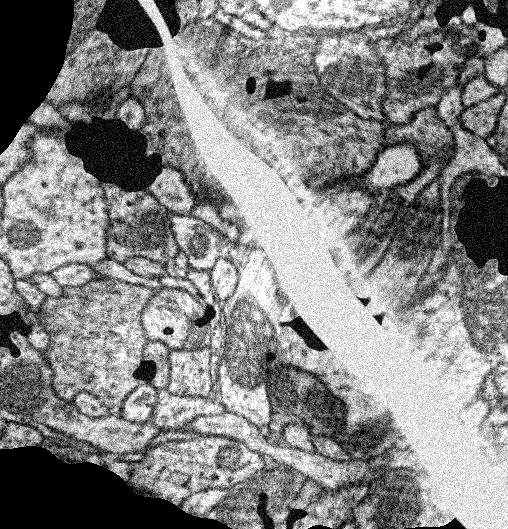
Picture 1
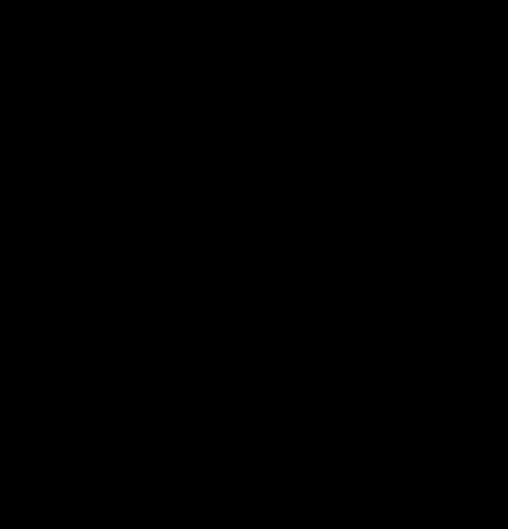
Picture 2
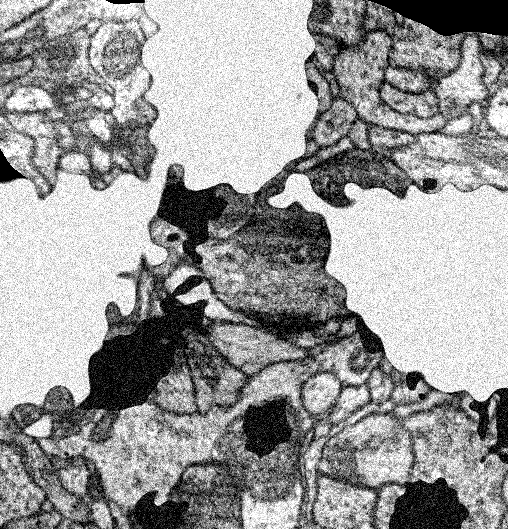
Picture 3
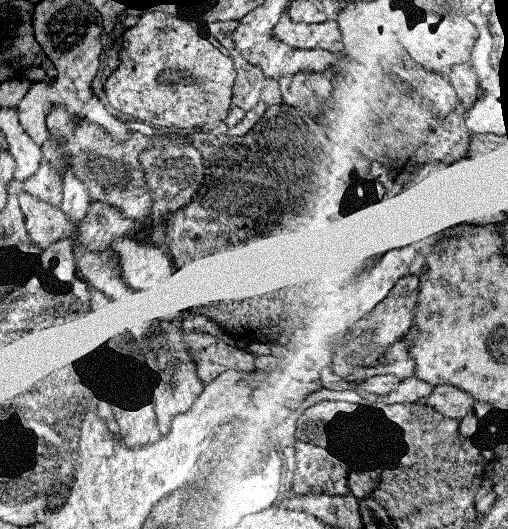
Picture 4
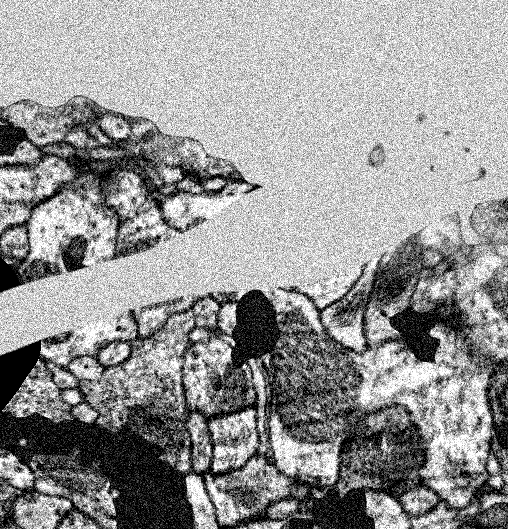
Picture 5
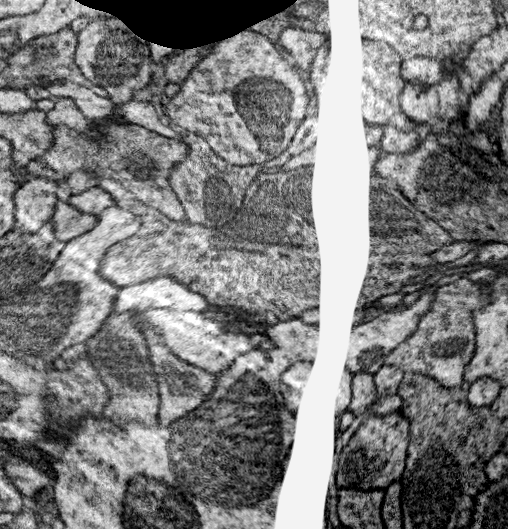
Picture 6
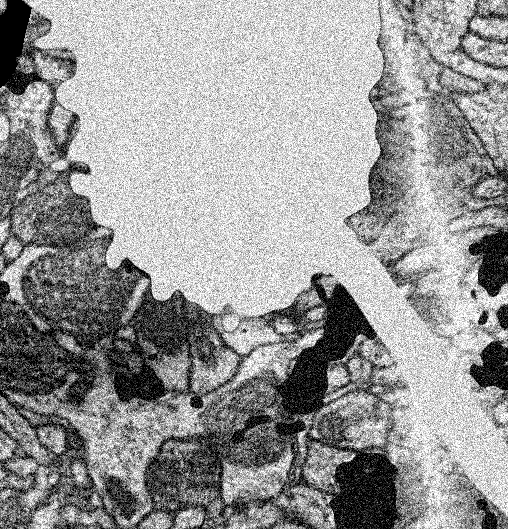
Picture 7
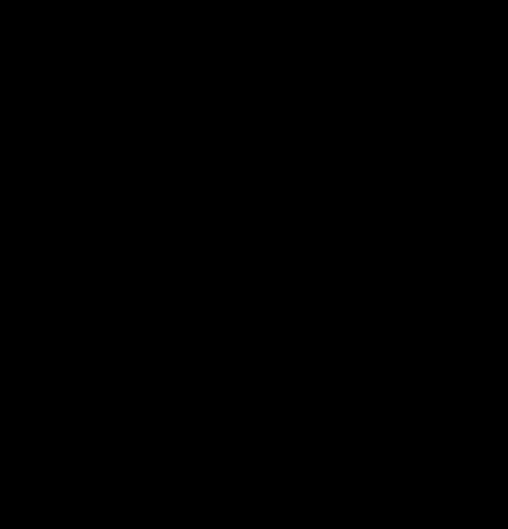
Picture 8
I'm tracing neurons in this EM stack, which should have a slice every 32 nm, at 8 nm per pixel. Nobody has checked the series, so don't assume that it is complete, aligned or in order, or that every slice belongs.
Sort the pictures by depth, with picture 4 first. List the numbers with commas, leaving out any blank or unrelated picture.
4, 1, 3, 7, 5, 6

